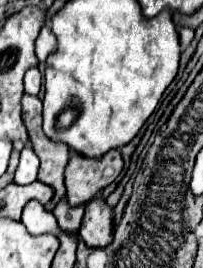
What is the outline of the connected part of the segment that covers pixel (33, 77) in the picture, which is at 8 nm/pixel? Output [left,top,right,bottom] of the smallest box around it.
[25,67,41,95]

